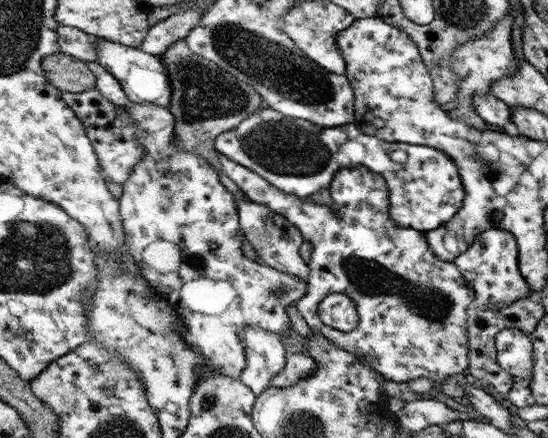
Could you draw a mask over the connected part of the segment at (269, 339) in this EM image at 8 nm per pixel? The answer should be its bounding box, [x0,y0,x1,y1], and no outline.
[237,325,285,395]

